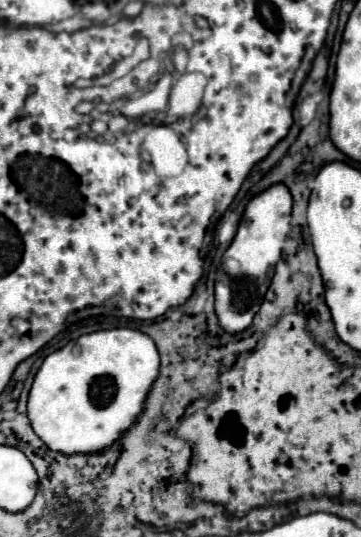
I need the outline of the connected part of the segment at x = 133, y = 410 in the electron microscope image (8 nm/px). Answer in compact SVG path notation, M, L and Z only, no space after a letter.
M106 329L70 341L50 353L34 377L28 395L34 433L62 455L102 453L142 415L158 367L160 355L154 341L136 329Z

